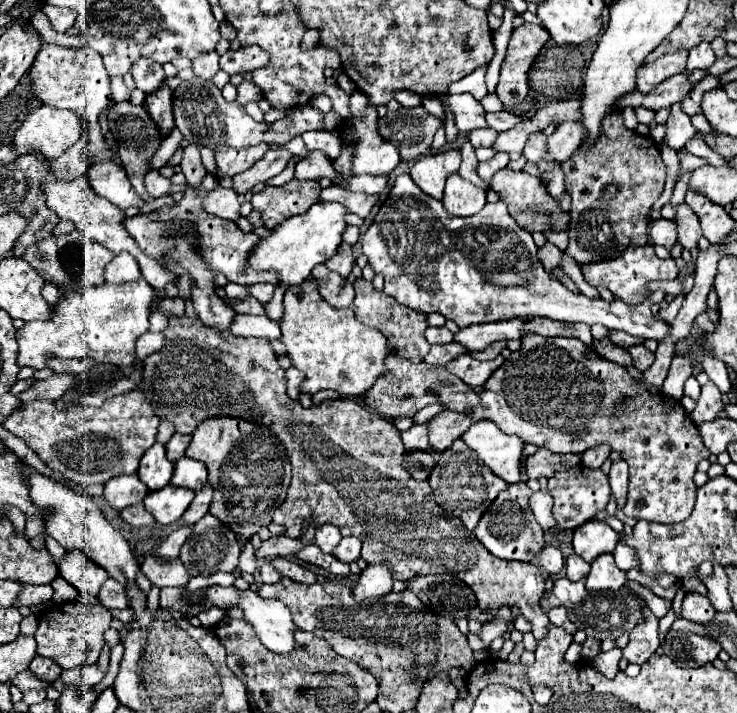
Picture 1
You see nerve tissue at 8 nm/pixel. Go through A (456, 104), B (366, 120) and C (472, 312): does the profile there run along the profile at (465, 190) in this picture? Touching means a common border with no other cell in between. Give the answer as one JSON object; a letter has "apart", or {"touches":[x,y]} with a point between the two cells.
{"A":"apart","B":"apart","C":{"touches":[459,215]}}

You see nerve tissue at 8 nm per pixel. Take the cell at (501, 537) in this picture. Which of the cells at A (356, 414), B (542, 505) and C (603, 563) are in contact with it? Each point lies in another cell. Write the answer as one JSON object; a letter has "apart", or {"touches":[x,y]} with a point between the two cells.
{"A":{"touches":[495,555]},"B":{"touches":[534,514]},"C":"apart"}

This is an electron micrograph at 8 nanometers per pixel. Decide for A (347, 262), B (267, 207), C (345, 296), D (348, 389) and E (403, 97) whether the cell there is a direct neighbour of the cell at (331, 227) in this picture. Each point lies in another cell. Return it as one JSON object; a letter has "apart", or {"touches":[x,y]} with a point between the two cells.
{"A":{"touches":[335,253]},"B":{"touches":[295,215]},"C":{"touches":[314,266]},"D":{"touches":[299,283]},"E":"apart"}

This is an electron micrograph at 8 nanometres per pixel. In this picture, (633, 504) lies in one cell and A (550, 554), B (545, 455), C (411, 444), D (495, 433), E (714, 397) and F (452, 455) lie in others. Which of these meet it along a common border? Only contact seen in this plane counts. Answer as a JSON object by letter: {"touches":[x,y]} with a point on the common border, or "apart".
{"A":"apart","B":{"touches":[558,452]},"C":{"touches":[427,437]},"D":{"touches":[498,427]},"E":{"touches":[693,421]},"F":{"touches":[448,447]}}

